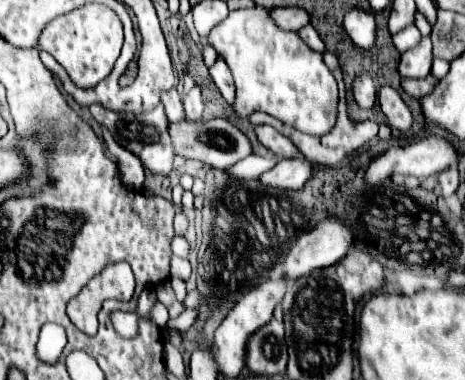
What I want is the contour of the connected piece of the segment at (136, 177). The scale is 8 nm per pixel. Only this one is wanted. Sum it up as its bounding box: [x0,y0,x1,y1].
[101,126,144,189]

